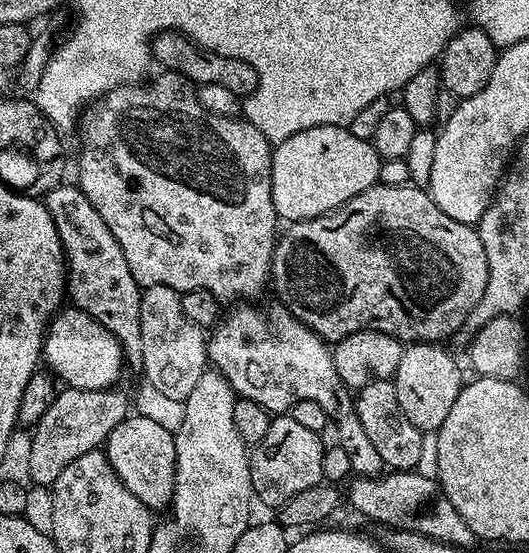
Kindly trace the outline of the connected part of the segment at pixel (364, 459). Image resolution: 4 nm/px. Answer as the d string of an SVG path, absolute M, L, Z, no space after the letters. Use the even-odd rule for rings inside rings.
M242 303L226 314L216 323L207 338L207 360L209 364L221 372L223 377L232 385L239 398L256 401L258 405L270 414L285 414L297 401L316 401L324 409L327 418L336 427L337 446L344 449L348 461L351 462L352 473L357 476L372 476L377 478L383 474L385 467L380 453L373 448L368 433L357 416L353 401L353 394L342 383L336 371L333 350L318 334L304 326L297 317L281 305L266 311L253 304Z

